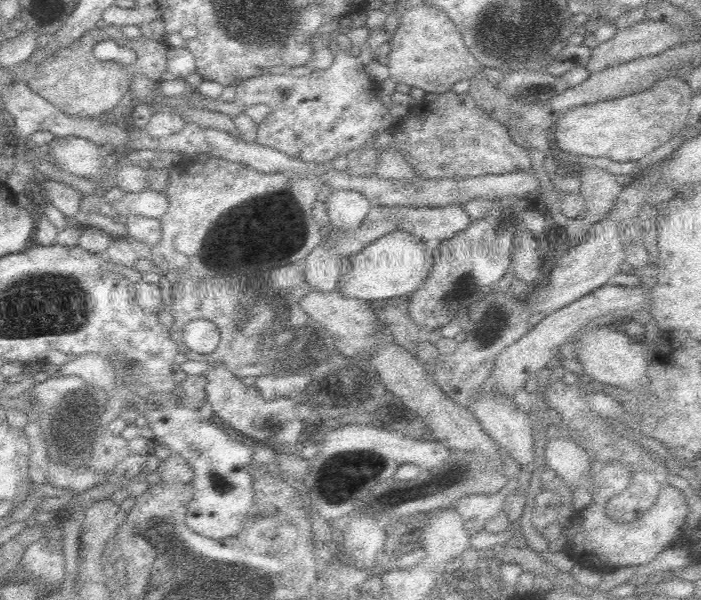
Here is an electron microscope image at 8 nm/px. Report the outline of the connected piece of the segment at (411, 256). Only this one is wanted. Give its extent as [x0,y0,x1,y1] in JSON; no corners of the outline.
[336,230,432,304]

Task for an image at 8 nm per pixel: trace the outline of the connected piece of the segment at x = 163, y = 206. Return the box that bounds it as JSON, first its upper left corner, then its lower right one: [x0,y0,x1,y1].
[100,188,168,219]

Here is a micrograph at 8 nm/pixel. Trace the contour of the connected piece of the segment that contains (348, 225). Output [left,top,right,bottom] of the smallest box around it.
[325,189,371,230]

